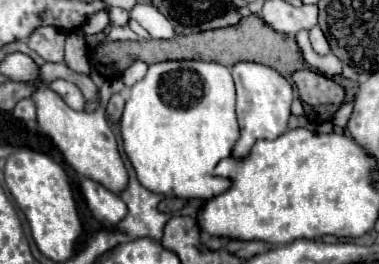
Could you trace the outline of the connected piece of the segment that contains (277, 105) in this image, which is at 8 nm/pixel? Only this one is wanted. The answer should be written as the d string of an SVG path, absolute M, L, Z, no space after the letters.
M238 62L232 66L232 76L236 82L238 102L236 102L236 114L240 124L240 140L234 146L232 156L236 160L242 160L250 154L256 140L274 140L280 134L288 130L288 118L290 118L290 106L294 100L292 82L284 78L278 70L258 64L258 62Z

